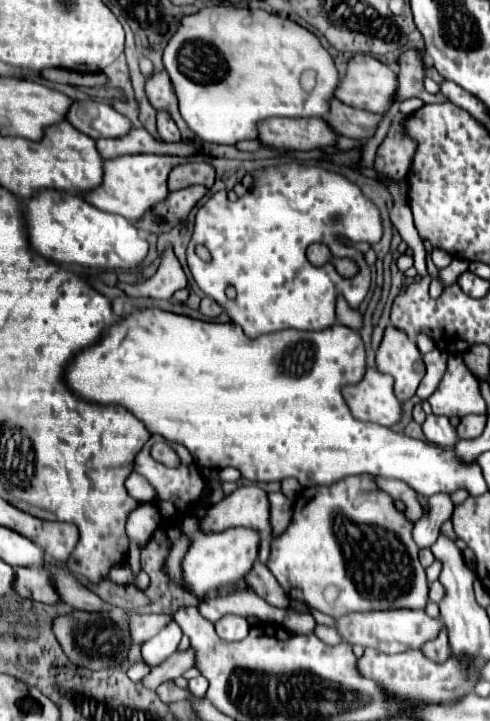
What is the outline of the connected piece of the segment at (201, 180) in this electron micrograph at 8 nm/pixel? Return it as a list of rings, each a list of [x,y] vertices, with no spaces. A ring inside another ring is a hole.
[[[180,163],[172,167],[172,175],[168,177],[170,191],[178,191],[190,185],[204,185],[210,189],[214,183],[214,169],[208,163]]]

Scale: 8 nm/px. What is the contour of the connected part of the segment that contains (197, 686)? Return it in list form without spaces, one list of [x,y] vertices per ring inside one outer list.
[[[202,675],[192,678],[188,681],[188,690],[190,693],[192,693],[192,695],[196,695],[196,697],[204,697],[207,689],[208,681]]]

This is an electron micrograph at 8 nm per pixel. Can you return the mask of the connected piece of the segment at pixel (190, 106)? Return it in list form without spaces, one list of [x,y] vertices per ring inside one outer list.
[[[222,5],[204,7],[204,11],[188,15],[180,21],[180,27],[178,27],[176,35],[172,35],[172,39],[168,41],[168,45],[164,49],[164,69],[168,71],[168,75],[174,83],[174,91],[176,91],[178,105],[180,105],[180,115],[184,117],[188,127],[200,139],[204,139],[208,143],[222,143],[222,145],[234,145],[234,143],[244,141],[244,139],[256,139],[256,135],[258,135],[256,133],[256,123],[262,121],[262,119],[268,119],[268,117],[326,117],[328,115],[328,99],[334,95],[334,89],[338,87],[338,81],[340,81],[332,57],[320,45],[318,37],[314,33],[310,33],[308,29],[300,27],[298,23],[294,23],[290,19],[282,19],[274,13],[266,13],[262,9],[222,7]]]

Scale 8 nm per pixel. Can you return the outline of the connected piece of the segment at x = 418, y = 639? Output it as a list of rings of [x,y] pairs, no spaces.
[[[392,609],[392,611],[366,611],[366,613],[350,613],[338,621],[338,633],[350,645],[372,647],[382,653],[404,653],[410,649],[420,649],[428,639],[436,639],[438,631],[444,627],[440,617],[428,617],[422,609]]]

